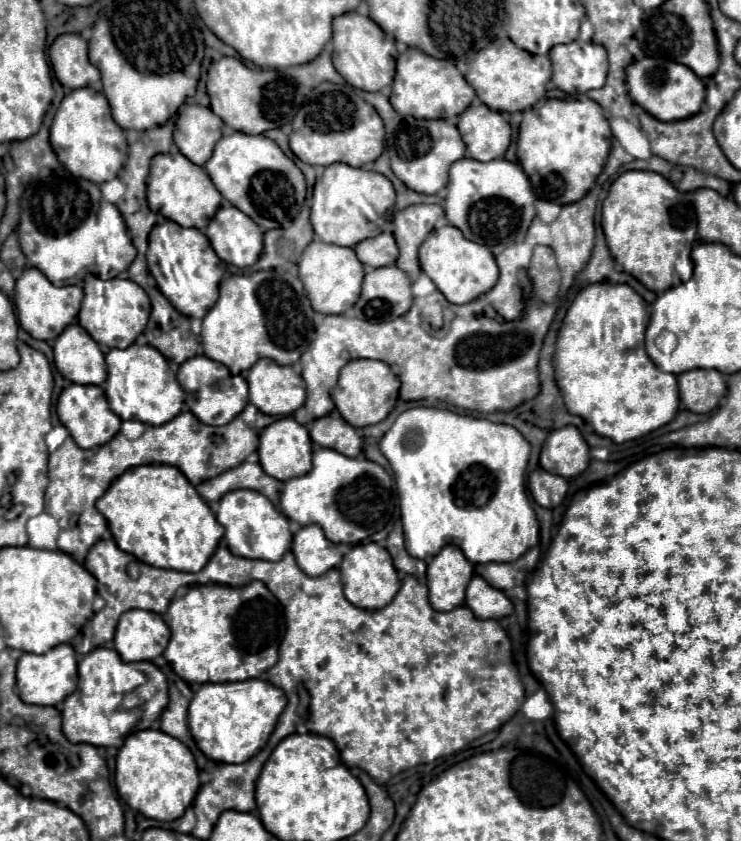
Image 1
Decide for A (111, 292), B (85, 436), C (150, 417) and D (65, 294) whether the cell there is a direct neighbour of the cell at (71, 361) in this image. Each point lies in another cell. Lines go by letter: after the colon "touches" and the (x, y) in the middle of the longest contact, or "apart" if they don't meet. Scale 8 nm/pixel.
A: touches (89, 334)
B: touches (84, 384)
C: touches (105, 367)
D: touches (63, 330)

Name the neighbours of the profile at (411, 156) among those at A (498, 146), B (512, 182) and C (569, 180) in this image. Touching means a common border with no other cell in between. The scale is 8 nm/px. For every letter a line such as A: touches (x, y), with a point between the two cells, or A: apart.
A: touches (460, 137)
B: touches (448, 171)
C: apart

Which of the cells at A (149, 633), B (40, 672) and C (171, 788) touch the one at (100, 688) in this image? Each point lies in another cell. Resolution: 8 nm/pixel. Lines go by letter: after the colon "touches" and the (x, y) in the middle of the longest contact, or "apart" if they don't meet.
A: touches (128, 662)
B: touches (77, 682)
C: touches (133, 732)

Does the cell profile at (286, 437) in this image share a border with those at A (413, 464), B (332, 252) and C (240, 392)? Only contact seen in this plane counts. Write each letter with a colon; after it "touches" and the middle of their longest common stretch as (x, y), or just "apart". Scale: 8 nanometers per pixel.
A: apart
B: apart
C: apart

